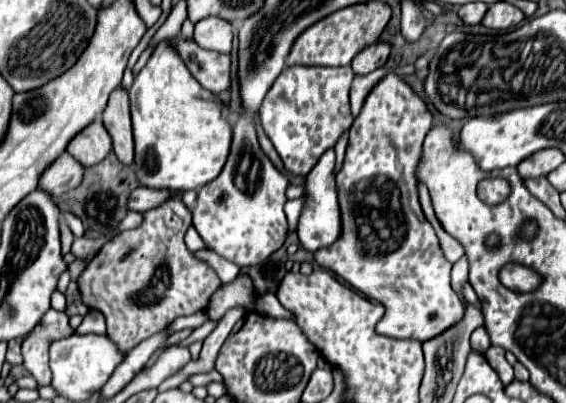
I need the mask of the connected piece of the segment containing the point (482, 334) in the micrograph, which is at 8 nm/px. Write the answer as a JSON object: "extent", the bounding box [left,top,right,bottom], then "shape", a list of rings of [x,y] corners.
{"extent":[471,327,489,353],"shape":[[[479,327],[479,329],[471,335],[471,347],[473,347],[473,351],[481,351],[481,353],[485,353],[489,347],[483,347],[483,345],[487,345],[487,343],[489,343],[487,331],[485,331],[483,327]]]}

